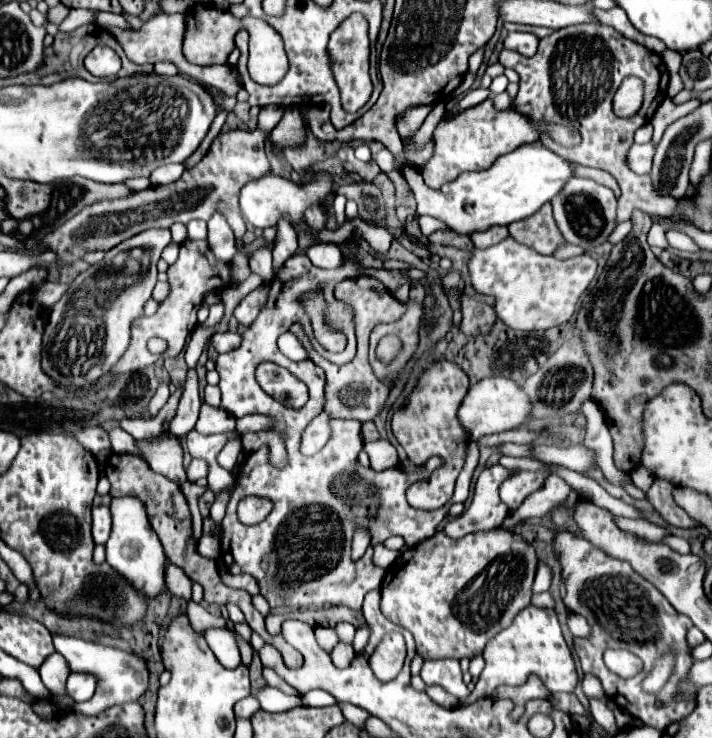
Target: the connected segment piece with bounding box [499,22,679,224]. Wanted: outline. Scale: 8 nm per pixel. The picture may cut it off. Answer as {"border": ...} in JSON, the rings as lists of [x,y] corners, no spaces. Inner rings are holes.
{"border":[[[587,22],[555,30],[551,36],[539,42],[539,50],[531,58],[503,50],[499,54],[499,62],[507,68],[513,68],[521,76],[519,94],[515,98],[517,112],[531,116],[533,120],[573,126],[581,132],[583,140],[579,148],[559,148],[545,134],[541,136],[541,142],[547,148],[577,164],[607,170],[617,178],[623,192],[617,204],[617,224],[629,220],[635,208],[641,208],[647,214],[661,216],[675,212],[675,208],[679,206],[679,200],[675,196],[659,196],[659,192],[655,192],[655,186],[649,182],[649,174],[637,176],[625,164],[625,156],[633,144],[635,130],[653,118],[655,110],[667,94],[669,70],[659,54],[643,48],[641,44],[635,44],[633,40],[627,40],[611,26]],[[627,76],[637,76],[645,82],[645,100],[641,110],[633,118],[617,118],[613,114],[611,100],[621,80]]]}

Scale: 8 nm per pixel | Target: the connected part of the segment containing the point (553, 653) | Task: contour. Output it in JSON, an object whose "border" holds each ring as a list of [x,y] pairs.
{"border":[[[537,606],[523,608],[515,616],[509,628],[505,628],[503,632],[499,632],[499,636],[487,642],[483,650],[483,658],[485,658],[485,668],[479,676],[479,682],[475,684],[475,690],[471,692],[471,696],[459,702],[459,706],[469,706],[481,698],[493,696],[495,688],[501,684],[521,686],[527,682],[531,674],[539,676],[549,692],[575,692],[579,682],[575,662],[573,662],[571,650],[563,640],[555,610],[543,610]]]}

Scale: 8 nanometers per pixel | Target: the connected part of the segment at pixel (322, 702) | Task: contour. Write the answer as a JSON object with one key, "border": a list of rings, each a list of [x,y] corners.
{"border":[[[311,690],[301,700],[303,700],[303,706],[331,706],[337,702],[331,694],[327,694],[323,690]]]}

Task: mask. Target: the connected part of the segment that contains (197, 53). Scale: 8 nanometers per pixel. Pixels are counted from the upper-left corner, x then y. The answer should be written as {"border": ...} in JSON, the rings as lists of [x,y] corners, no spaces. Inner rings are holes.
{"border":[[[193,4],[187,10],[187,32],[183,36],[183,54],[191,64],[227,64],[231,50],[235,48],[235,34],[241,30],[241,20],[237,20],[229,10],[219,10],[213,4]]]}

